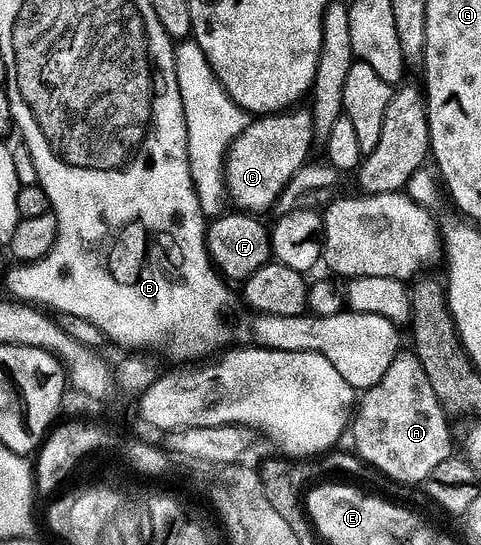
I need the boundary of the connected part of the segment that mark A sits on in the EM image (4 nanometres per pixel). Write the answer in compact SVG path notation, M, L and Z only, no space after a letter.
M411 350L400 351L399 355L395 357L394 362L389 366L389 370L385 370L385 374L379 382L374 384L372 388L366 389L362 393L363 401L359 404L359 409L355 412L355 421L351 424L351 440L355 443L353 446L353 452L368 468L379 473L380 476L386 476L388 481L396 484L405 484L408 486L422 486L427 483L436 475L435 472L439 467L446 465L452 458L447 454L447 442L453 438L450 427L444 427L443 424L448 420L443 406L440 404L440 400L437 394L434 393L433 385L429 382L429 377L425 374L425 366L418 360L416 353Z

